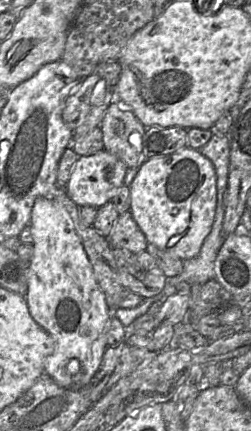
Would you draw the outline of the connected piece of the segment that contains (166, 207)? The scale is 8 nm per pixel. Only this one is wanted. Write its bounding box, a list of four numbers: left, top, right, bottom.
[129,145,217,261]

